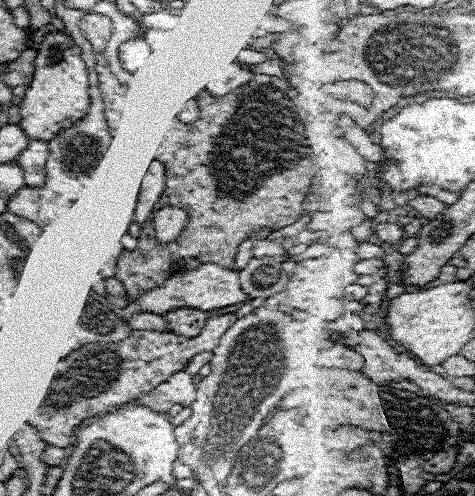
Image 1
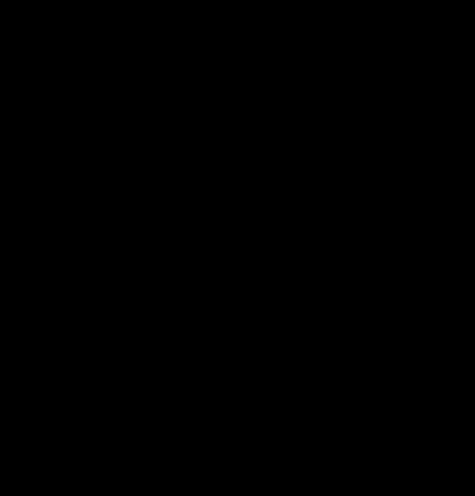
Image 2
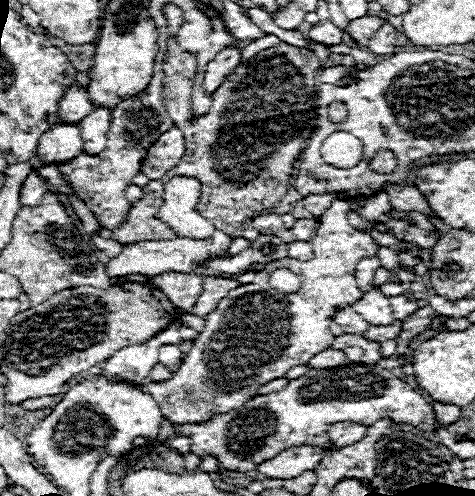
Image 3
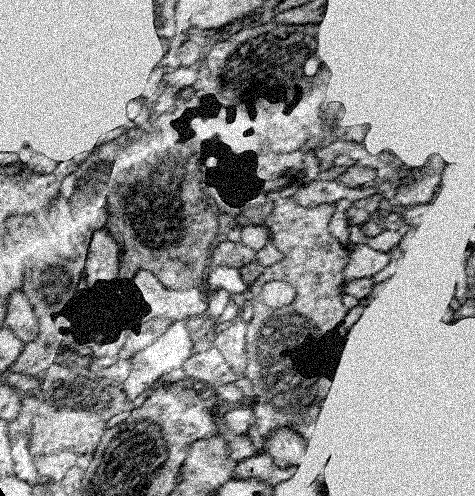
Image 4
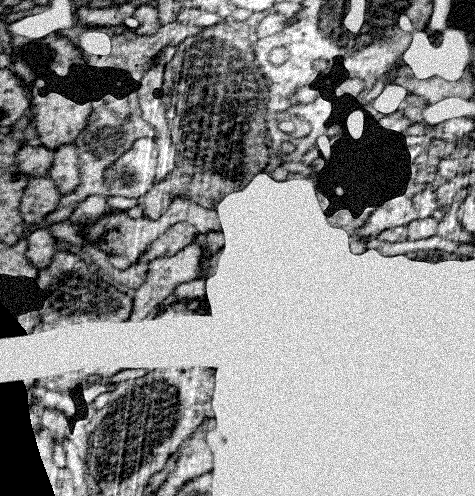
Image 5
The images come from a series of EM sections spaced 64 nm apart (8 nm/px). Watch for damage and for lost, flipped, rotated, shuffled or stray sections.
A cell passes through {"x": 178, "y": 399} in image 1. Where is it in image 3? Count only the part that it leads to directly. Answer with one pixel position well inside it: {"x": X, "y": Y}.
{"x": 131, "y": 363}

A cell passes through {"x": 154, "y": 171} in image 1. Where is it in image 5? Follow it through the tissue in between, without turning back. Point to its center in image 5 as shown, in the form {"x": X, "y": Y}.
{"x": 133, "y": 175}

